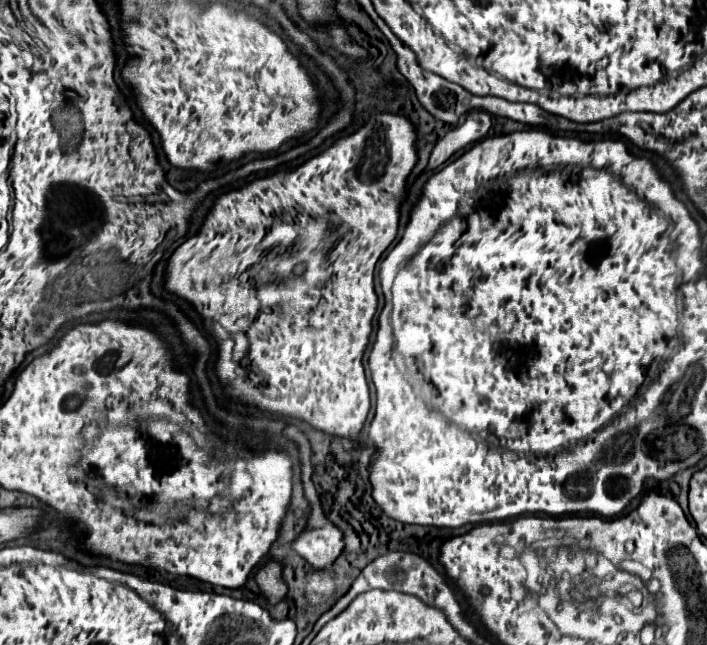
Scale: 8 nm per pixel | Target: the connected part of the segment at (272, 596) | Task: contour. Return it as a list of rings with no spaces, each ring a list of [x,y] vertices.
[[[268,560],[268,562],[256,572],[256,576],[254,576],[260,592],[264,594],[266,602],[268,602],[270,606],[276,606],[276,604],[278,604],[282,598],[286,598],[286,594],[288,594],[288,586],[286,586],[286,582],[284,582],[284,578],[282,578],[282,570],[284,570],[282,562],[278,562],[278,560]]]

